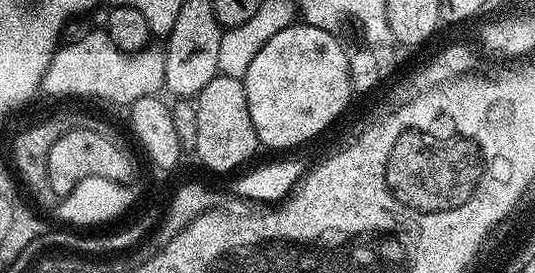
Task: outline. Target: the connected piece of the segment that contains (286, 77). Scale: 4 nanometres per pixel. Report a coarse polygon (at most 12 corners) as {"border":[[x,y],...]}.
{"border":[[288,24],[247,66],[266,148],[313,140],[351,99],[349,55]]}

